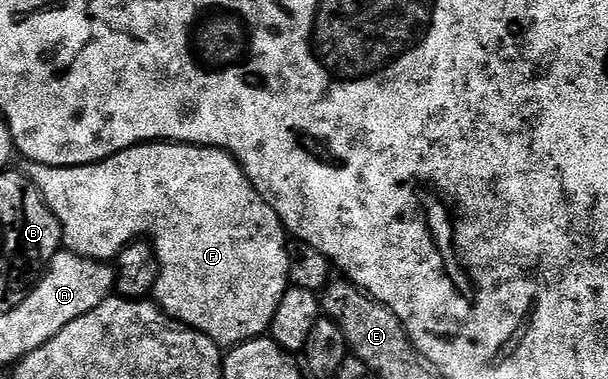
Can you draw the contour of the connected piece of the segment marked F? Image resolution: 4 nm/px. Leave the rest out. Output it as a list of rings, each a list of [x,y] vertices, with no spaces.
[[[146,142],[143,146],[135,146],[129,150],[118,152],[110,156],[104,162],[95,162],[89,166],[43,166],[37,162],[25,161],[22,173],[31,178],[34,185],[40,190],[44,203],[52,209],[52,215],[58,220],[64,237],[62,246],[71,254],[77,254],[80,258],[91,258],[95,262],[108,262],[115,259],[123,246],[129,246],[131,242],[143,239],[144,234],[152,234],[150,245],[156,254],[160,265],[158,280],[154,291],[154,301],[167,317],[197,330],[199,334],[206,335],[214,340],[221,348],[241,346],[251,338],[258,338],[269,333],[271,321],[282,303],[283,294],[290,287],[288,281],[288,252],[290,238],[286,233],[279,216],[271,210],[262,200],[262,196],[250,184],[250,180],[244,175],[244,170],[236,163],[235,158],[224,150],[215,150],[213,146],[186,146],[182,142]]]

